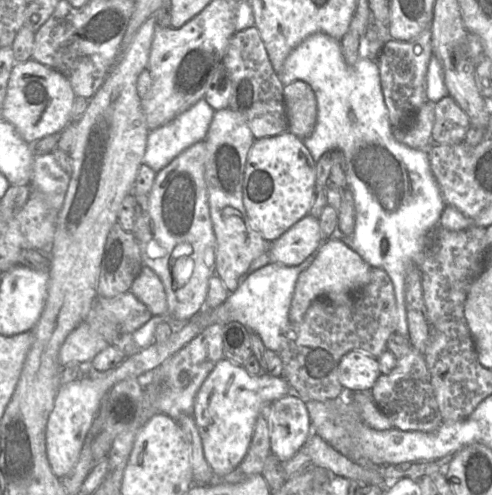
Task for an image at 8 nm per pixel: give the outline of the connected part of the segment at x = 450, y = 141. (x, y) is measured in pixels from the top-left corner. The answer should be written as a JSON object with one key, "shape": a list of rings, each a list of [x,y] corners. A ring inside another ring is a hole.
{"shape":[[[450,96],[435,103],[432,141],[435,144],[454,145],[465,140],[470,127],[467,114]]]}

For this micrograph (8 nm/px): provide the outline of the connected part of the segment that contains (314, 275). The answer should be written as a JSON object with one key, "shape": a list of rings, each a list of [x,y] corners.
{"shape":[[[330,238],[324,241],[314,262],[299,275],[296,282],[289,312],[291,324],[300,323],[311,303],[317,298],[326,298],[333,303],[346,302],[368,283],[371,270],[372,267],[342,239]]]}

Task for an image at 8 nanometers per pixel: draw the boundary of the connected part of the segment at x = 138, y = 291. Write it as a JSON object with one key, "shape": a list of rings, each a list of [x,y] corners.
{"shape":[[[143,265],[130,291],[144,303],[153,316],[168,314],[166,292],[158,275]]]}

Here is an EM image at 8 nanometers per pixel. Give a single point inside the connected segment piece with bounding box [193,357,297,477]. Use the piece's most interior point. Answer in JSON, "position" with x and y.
{"position":[226,406]}

